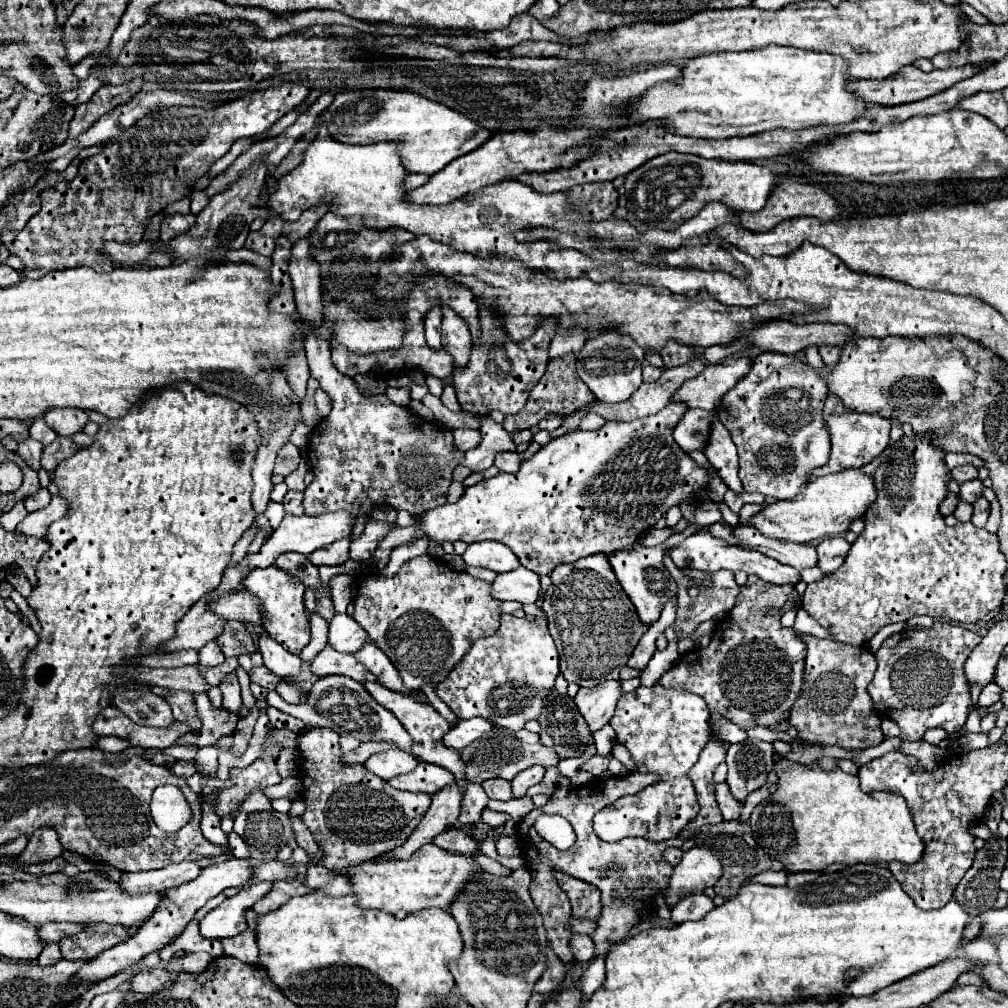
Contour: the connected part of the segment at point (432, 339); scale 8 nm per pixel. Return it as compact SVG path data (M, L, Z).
M433 307L425 315L425 337L431 349L443 349L441 343L441 307Z

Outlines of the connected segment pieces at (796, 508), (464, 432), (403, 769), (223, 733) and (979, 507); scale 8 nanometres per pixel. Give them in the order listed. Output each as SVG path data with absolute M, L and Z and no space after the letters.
M845 469L837 475L811 479L797 497L763 507L749 521L745 521L745 525L755 527L759 533L771 539L809 545L825 537L845 533L853 519L865 515L865 509L875 501L875 497L877 495L875 495L873 477L863 475L859 469Z
M461 427L453 431L455 435L455 445L461 451L469 451L475 449L481 443L481 431L479 429L471 429L471 427Z
M387 749L371 755L365 761L365 767L381 779L389 779L401 773L409 773L413 767L417 767L417 763L417 757L405 757L405 753L397 753L397 749Z
M195 693L195 701L197 701L197 709L203 721L203 731L199 737L188 736L184 740L184 736L179 738L175 745L192 745L193 747L207 747L213 745L213 741L217 743L223 737L229 737L229 733L235 733L237 721L239 717L225 711L225 709L215 709L209 701L209 697L205 693Z
M979 497L975 503L973 503L973 517L971 517L971 523L975 527L985 527L989 519L989 501Z

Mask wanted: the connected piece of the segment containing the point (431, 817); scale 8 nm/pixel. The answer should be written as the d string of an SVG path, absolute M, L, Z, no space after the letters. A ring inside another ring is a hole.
M451 783L445 789L439 789L439 793L433 795L433 803L431 803L429 811L421 819L419 827L411 833L409 841L405 841L405 845L393 849L389 855L407 859L415 851L419 851L425 843L433 843L433 839L439 833L443 833L449 825L455 825L460 814L461 799L463 799L461 795L463 795L463 791L457 783Z

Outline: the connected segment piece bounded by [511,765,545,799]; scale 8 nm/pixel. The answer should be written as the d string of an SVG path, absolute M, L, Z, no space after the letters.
M535 765L535 767L529 767L529 769L521 771L521 773L517 773L517 777L511 781L513 799L525 797L525 793L527 793L529 787L541 783L543 775L545 775L545 767L541 767L541 765Z

